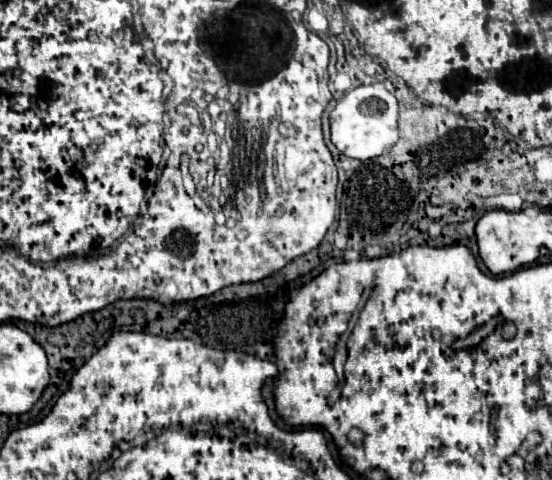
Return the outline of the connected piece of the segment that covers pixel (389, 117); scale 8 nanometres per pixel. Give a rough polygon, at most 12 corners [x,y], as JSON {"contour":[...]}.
{"contour":[[358,86],[330,112],[334,146],[370,160],[398,140],[398,100]]}

